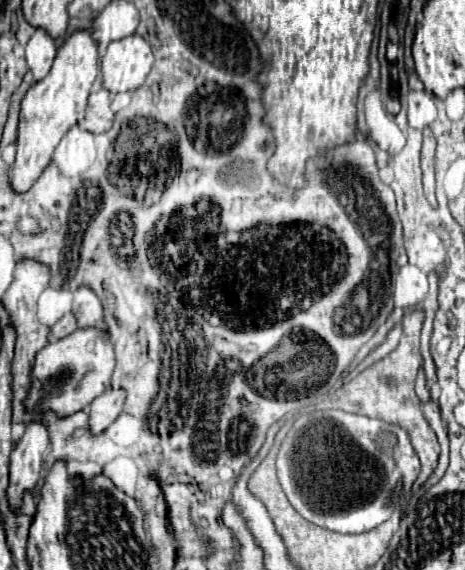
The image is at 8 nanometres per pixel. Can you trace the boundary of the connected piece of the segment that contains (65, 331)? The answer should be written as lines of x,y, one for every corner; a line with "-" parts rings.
69,312
69,314
65,314
57,324
53,324
51,326
51,334
53,334
53,338
65,338
65,336
69,336
71,332
75,332
77,330
77,322
75,322
75,316

